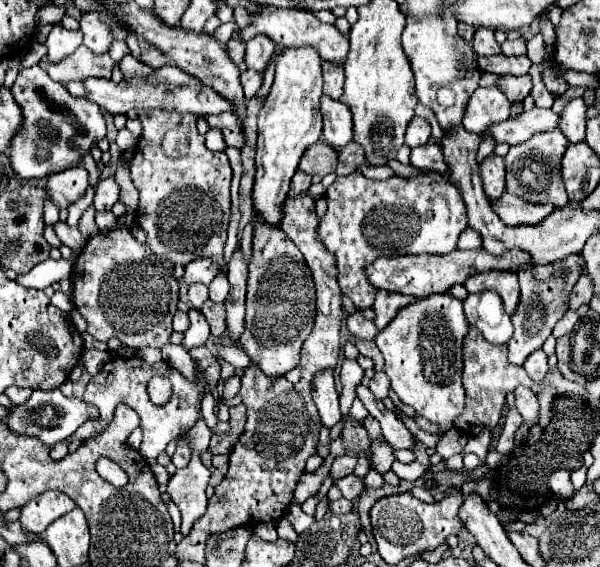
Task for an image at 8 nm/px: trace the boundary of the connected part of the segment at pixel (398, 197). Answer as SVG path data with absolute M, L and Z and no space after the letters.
M359 171L337 177L327 189L327 213L319 221L319 237L337 257L341 291L363 311L375 301L375 289L363 277L363 267L391 255L447 255L457 249L457 239L467 229L467 211L461 191L449 175L425 171L415 177L373 181Z

